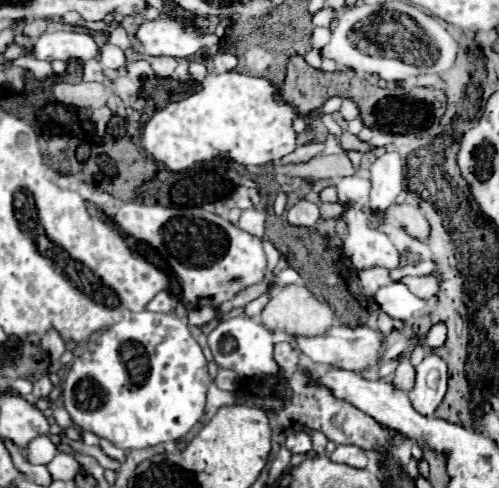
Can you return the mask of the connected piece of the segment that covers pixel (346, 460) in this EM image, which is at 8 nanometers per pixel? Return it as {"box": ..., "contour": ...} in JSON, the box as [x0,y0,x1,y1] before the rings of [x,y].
{"box":[330,444,368,468],"contour":[[[342,444],[338,446],[332,454],[330,454],[330,460],[332,462],[342,462],[342,464],[348,464],[352,468],[366,468],[368,464],[368,456],[362,448],[358,446],[352,446],[352,444]]]}

